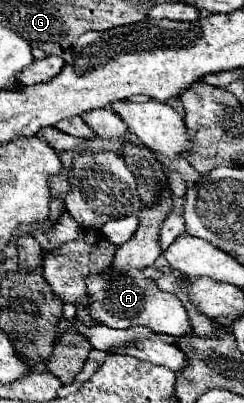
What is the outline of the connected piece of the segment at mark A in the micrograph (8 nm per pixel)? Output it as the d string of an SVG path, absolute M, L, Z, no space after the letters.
M106 266L100 274L90 274L86 278L86 294L88 294L88 310L90 318L108 328L132 328L146 326L156 334L184 336L190 332L190 320L182 302L170 294L162 292L152 278L138 268L116 268Z

